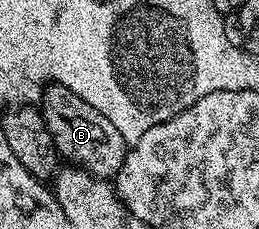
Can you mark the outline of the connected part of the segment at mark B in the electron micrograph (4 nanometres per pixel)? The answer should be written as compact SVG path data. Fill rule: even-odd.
M58 82L45 87L39 109L47 124L47 132L51 132L53 146L66 163L78 166L97 178L116 179L119 168L123 168L123 160L129 155L129 146L123 140L119 128L115 128L107 116L91 108L83 96L75 96L71 88L63 88L63 84Z

